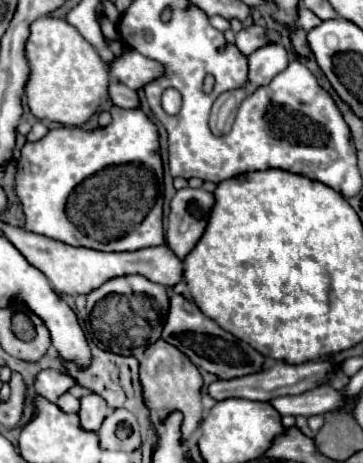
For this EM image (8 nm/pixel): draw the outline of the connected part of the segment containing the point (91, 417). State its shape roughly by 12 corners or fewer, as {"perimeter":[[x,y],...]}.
{"perimeter":[[95,393],[81,399],[79,423],[99,431],[109,415],[107,403]]}

